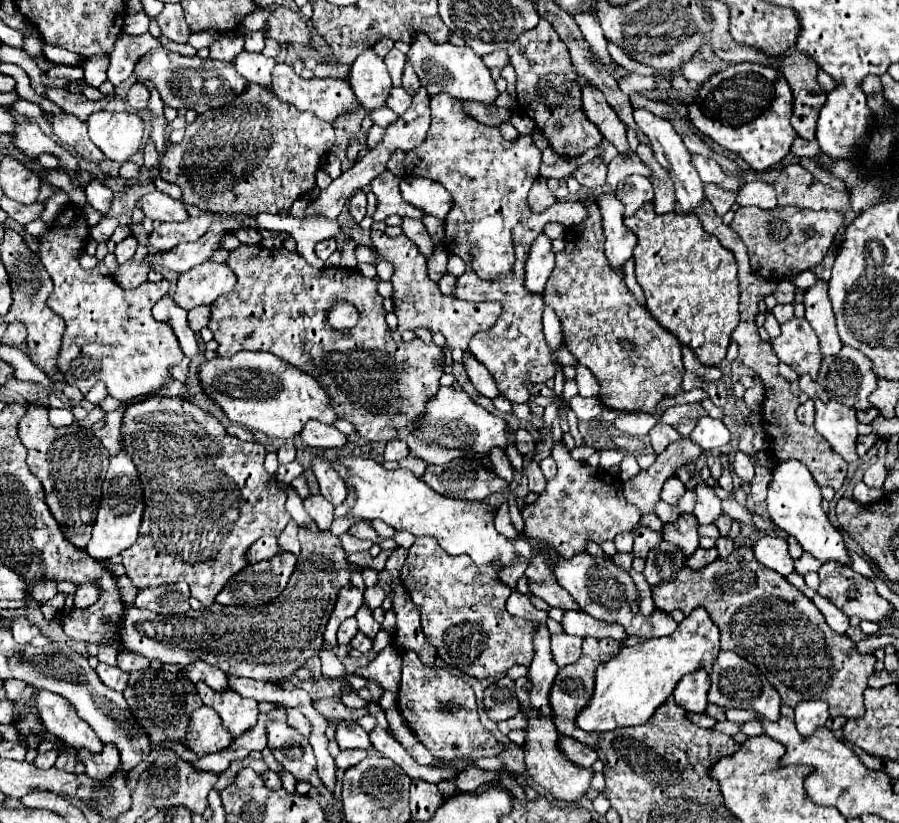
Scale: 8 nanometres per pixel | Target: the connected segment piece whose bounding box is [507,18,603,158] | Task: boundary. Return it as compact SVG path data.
M539 20L539 24L523 32L515 42L509 44L509 62L517 74L517 102L519 108L537 122L537 128L547 136L551 148L563 156L573 158L589 148L597 148L603 138L597 126L585 118L581 110L581 88L577 84L577 72L571 64L569 50L565 42L557 36L555 28Z

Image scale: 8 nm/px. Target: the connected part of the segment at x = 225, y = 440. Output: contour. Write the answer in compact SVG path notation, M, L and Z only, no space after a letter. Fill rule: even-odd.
M149 398L145 402L137 402L133 406L129 406L125 410L125 416L123 416L123 426L121 426L121 432L123 432L123 442L125 442L125 452L133 458L137 470L139 470L139 478L141 478L141 484L143 484L143 494L145 494L145 510L143 510L143 522L141 522L141 532L139 532L139 538L137 542L123 550L121 556L123 556L123 566L125 566L125 574L129 576L129 580L139 588L149 588L149 586L161 586L161 584L173 584L173 582L187 582L189 588L191 588L191 596L201 600L203 606L209 606L215 602L215 596L221 592L221 588L225 586L225 582L237 574L241 568L247 566L247 558L245 558L245 552L249 550L249 546L259 540L261 536L279 536L281 530L289 524L291 516L289 512L285 510L285 500L287 500L287 494L277 486L277 480L275 476L271 476L265 468L263 468L263 460L265 460L265 446L257 444L257 442L243 442L235 436L229 436L225 432L225 428L221 426L221 422L203 412L201 408L197 408L195 404L187 402L187 400L181 400L181 398Z

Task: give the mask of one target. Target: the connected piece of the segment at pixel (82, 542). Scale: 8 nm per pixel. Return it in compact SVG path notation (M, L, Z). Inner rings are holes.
M31 402L27 406L27 412L19 422L19 438L29 452L29 470L43 484L47 508L53 512L53 518L59 522L65 538L73 546L83 550L91 538L93 522L99 510L101 482L105 478L105 470L109 464L109 452L93 436L91 430L83 430L79 426L51 426L47 418L47 408L39 402Z

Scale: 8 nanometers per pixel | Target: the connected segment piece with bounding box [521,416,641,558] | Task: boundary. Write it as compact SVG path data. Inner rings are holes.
M559 416L553 420L553 438L555 446L551 456L557 462L557 476L547 480L541 496L521 510L525 520L525 530L529 530L529 538L541 538L541 542L549 542L549 546L557 548L565 558L571 558L575 552L585 550L587 540L603 542L613 540L619 532L629 532L637 526L641 512L635 506L629 506L623 496L623 482L609 474L605 468L593 468L587 462L577 462L571 458L569 450L561 442Z

